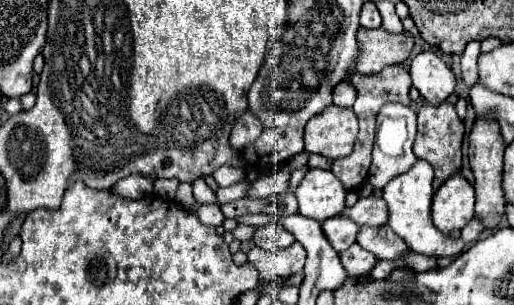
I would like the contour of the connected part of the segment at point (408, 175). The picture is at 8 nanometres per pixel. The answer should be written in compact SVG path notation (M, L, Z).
M418 159L408 171L404 171L388 181L388 185L384 187L384 193L382 193L382 199L388 205L388 223L386 225L400 239L404 239L404 243L416 253L432 255L432 257L454 257L454 255L462 253L464 243L462 243L462 239L450 239L448 235L442 235L432 225L432 219L430 219L432 177L434 177L434 171L432 171L430 163L426 163L424 159Z

